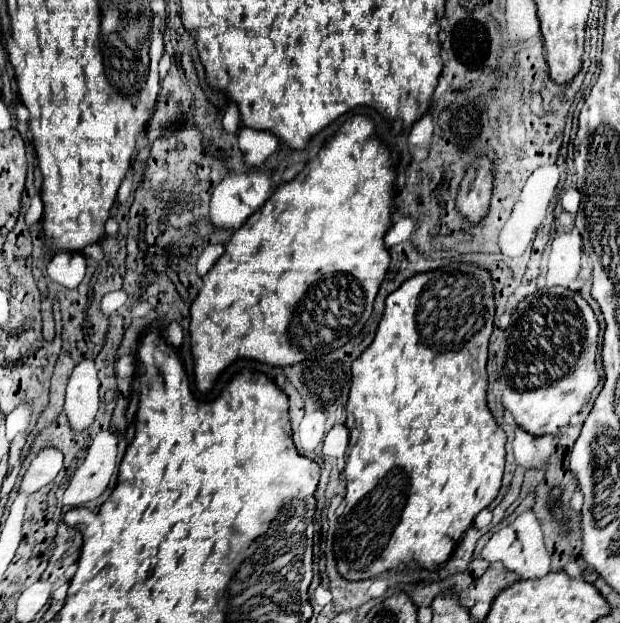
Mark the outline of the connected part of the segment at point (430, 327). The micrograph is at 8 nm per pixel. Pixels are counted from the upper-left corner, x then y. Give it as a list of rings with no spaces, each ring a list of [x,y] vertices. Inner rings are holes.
[[[450,263],[448,267],[438,269],[436,273],[420,273],[420,277],[410,277],[408,281],[404,281],[404,285],[400,285],[394,293],[388,295],[386,311],[372,345],[352,363],[352,389],[346,405],[348,411],[346,427],[350,431],[350,443],[344,453],[346,507],[344,513],[338,517],[338,525],[334,531],[336,567],[346,581],[374,579],[384,571],[398,569],[402,563],[404,565],[416,563],[420,569],[434,571],[436,567],[450,559],[458,541],[462,539],[466,529],[474,523],[474,517],[496,499],[504,473],[506,433],[494,421],[490,409],[486,407],[486,387],[488,387],[486,359],[488,359],[488,339],[492,333],[492,319],[494,319],[494,291],[490,273],[470,263]]]

